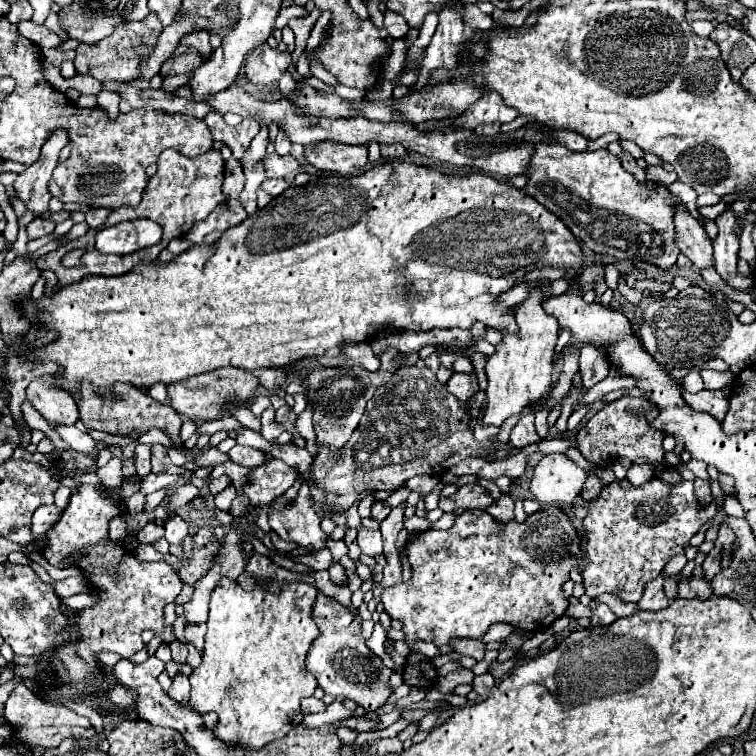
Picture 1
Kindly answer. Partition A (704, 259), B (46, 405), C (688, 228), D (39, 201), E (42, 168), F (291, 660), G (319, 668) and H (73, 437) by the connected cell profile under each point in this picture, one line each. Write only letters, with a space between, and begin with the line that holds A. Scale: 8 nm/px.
A C
B
D E
F
G
H

